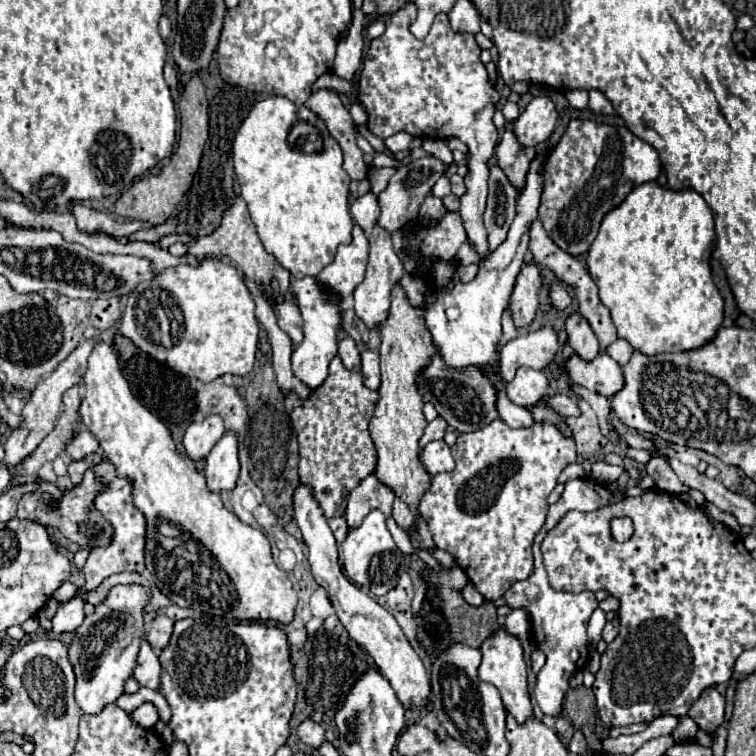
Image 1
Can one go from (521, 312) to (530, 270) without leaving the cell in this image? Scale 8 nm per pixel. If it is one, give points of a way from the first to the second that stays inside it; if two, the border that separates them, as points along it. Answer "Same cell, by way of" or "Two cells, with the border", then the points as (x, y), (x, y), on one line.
Same cell, by way of (532, 292)

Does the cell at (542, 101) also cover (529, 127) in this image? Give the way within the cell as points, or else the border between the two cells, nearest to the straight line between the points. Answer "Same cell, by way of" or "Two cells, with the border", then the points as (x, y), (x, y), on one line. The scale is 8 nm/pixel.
Same cell, by way of (532, 114)

